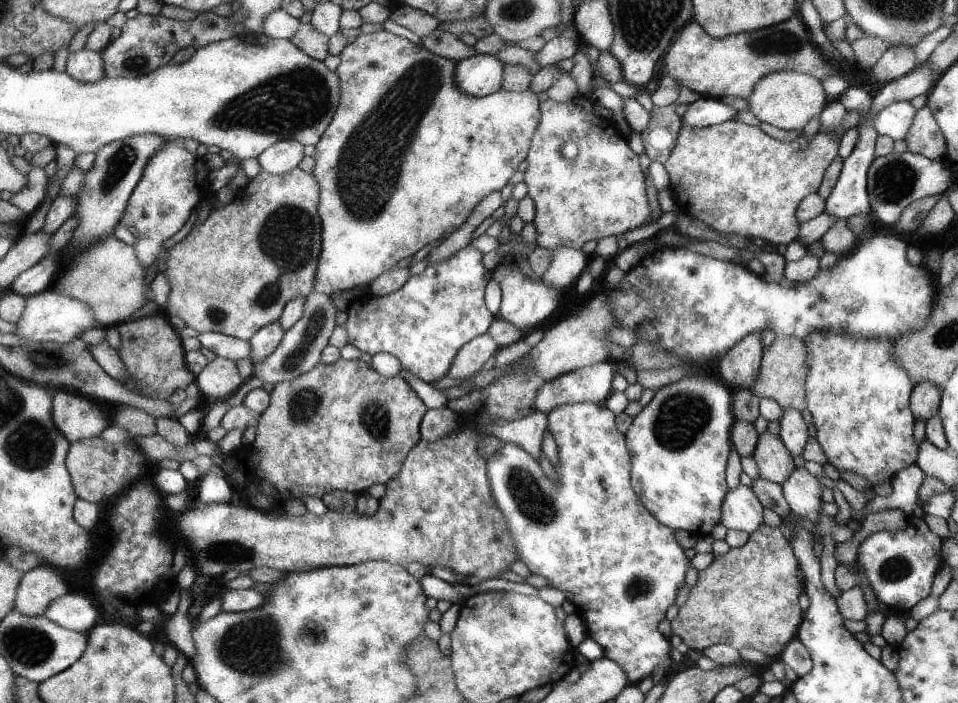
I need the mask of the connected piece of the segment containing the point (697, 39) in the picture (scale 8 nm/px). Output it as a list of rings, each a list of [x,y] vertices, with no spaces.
[[[793,14],[786,21],[768,28],[758,29],[749,33],[729,34],[727,37],[714,38],[700,26],[695,20],[687,22],[677,36],[677,41],[672,43],[671,49],[662,59],[660,75],[671,76],[678,82],[678,86],[686,86],[688,90],[698,92],[702,97],[712,97],[720,100],[724,96],[734,98],[744,98],[746,100],[755,90],[756,84],[762,78],[777,70],[795,70],[806,74],[811,74],[814,78],[824,80],[828,76],[840,76],[846,78],[851,84],[860,84],[866,73],[857,62],[847,62],[844,67],[839,63],[834,63],[823,51],[815,44],[811,38],[810,30],[806,26],[801,15]]]

